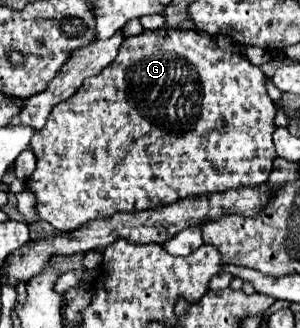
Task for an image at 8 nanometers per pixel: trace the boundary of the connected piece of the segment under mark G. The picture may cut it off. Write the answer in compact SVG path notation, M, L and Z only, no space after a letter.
M181 28L143 30L137 36L125 38L125 44L121 44L117 60L113 60L109 68L103 68L101 74L85 80L85 84L81 84L81 88L69 100L63 100L51 110L45 128L31 138L33 140L31 148L37 156L37 168L33 172L33 180L29 178L27 184L31 186L33 182L39 218L63 232L73 232L73 228L81 228L81 224L87 224L89 220L97 220L101 216L113 216L117 212L141 212L159 208L161 204L171 204L185 196L203 196L205 192L225 192L225 188L265 184L273 168L273 158L277 156L273 146L273 132L275 132L273 118L275 118L275 104L265 90L265 74L257 66L253 66L243 54L221 50L215 38L205 36L199 30L181 30Z

